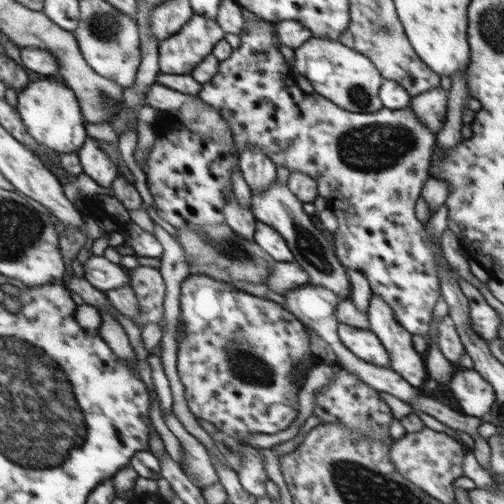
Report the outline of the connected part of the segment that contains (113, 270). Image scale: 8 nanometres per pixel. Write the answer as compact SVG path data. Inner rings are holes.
M92 255L83 268L85 279L98 290L105 292L130 285L129 271L104 256Z

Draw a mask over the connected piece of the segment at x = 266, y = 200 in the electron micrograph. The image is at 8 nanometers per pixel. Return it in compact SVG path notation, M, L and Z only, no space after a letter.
M275 180L259 194L252 194L251 201L253 202L251 212L255 221L268 224L284 237L288 248L293 252L294 261L306 270L309 276L308 283L327 288L347 300L352 286L346 275L345 266L335 255L335 244L327 240L324 234L316 228L311 216L304 212L303 202L289 189L287 184L282 185Z

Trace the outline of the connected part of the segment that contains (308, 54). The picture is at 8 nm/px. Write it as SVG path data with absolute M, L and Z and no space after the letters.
M309 38L294 49L293 64L299 74L310 81L315 93L331 100L333 104L347 112L371 114L383 108L378 94L384 79L375 64L362 53L348 48L339 40Z

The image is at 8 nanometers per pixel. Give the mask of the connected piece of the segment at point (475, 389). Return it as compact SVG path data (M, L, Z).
M472 369L456 372L452 382L450 382L450 390L456 398L456 402L460 404L460 408L464 415L483 417L494 408L495 392L493 386L482 376L478 376L478 372Z

